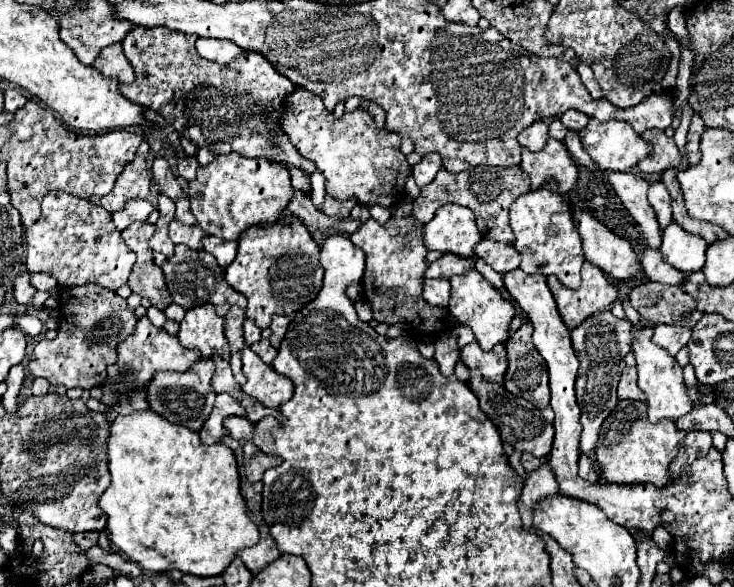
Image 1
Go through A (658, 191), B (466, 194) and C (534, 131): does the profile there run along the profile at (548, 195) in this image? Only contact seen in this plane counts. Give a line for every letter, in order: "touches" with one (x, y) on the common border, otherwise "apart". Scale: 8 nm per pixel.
A: apart
B: touches (509, 216)
C: apart

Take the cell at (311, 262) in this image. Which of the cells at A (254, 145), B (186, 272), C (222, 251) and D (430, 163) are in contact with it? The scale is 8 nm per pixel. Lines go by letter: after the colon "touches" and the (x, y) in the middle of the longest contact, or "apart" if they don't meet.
A: apart
B: touches (234, 288)
C: touches (235, 256)
D: apart

